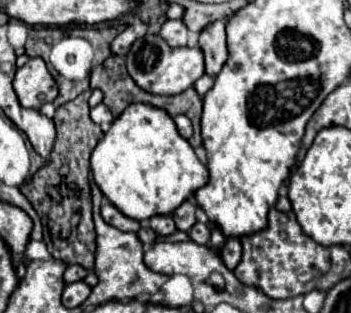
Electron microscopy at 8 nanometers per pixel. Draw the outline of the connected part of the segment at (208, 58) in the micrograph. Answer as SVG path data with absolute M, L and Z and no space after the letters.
M214 21L206 29L200 31L198 37L198 49L204 53L204 63L206 63L206 73L216 75L222 65L228 59L228 49L226 49L226 33L224 33L224 21Z

